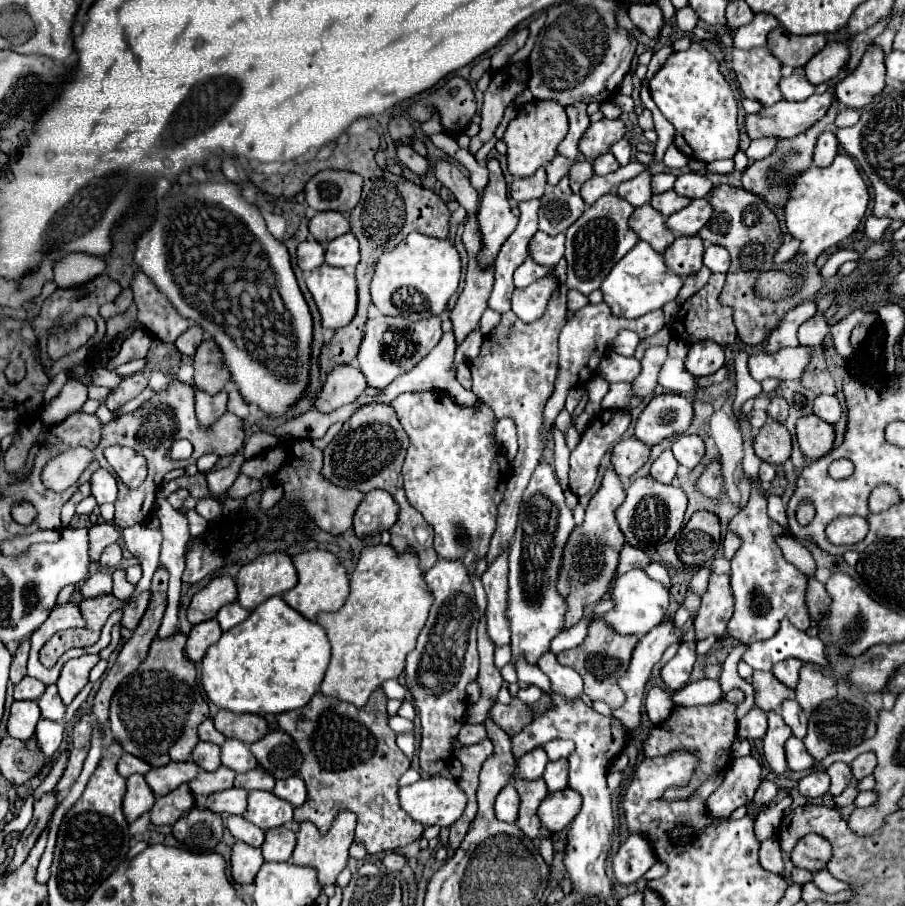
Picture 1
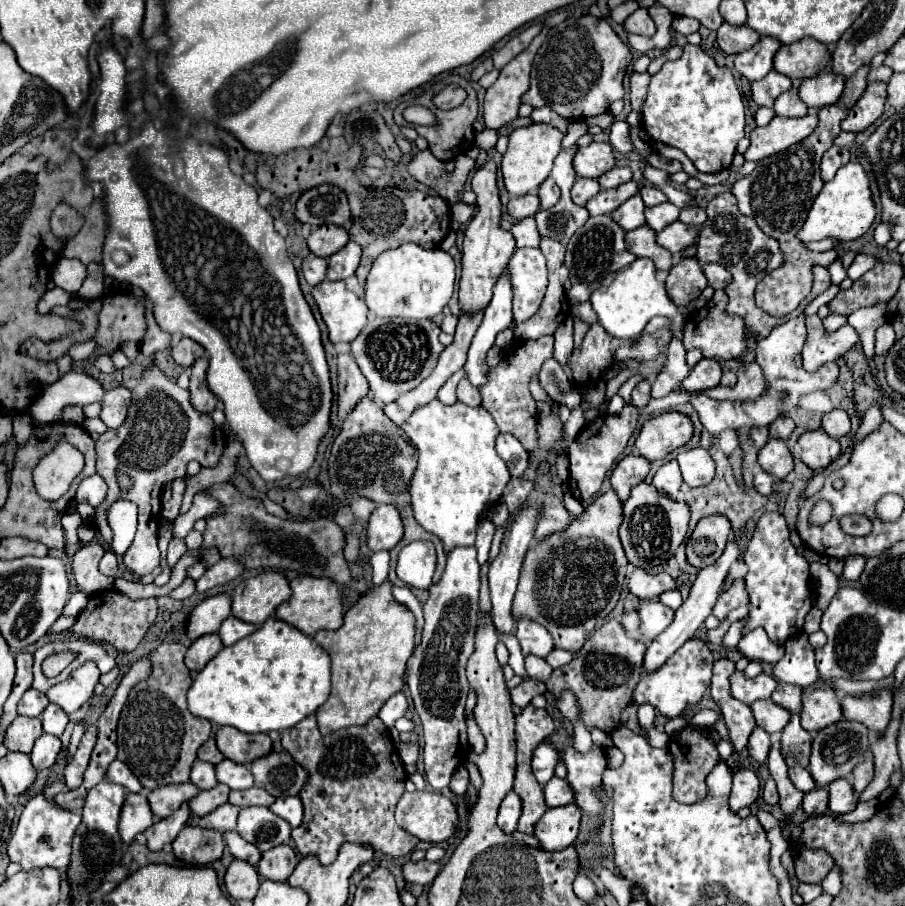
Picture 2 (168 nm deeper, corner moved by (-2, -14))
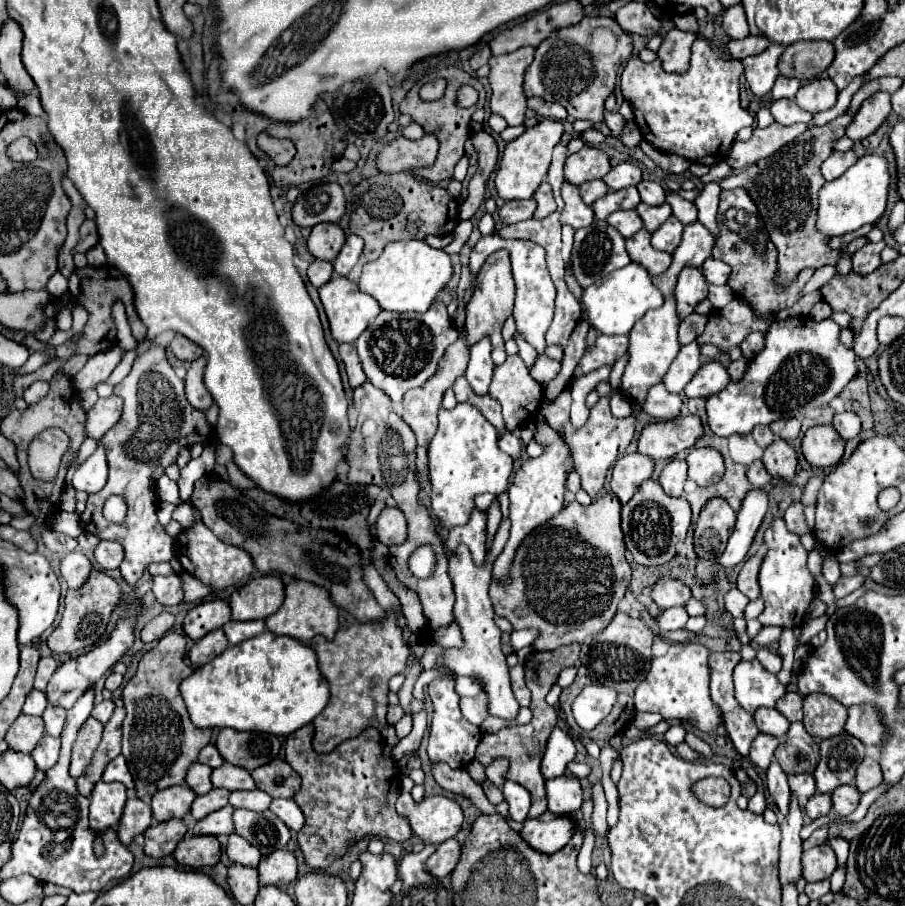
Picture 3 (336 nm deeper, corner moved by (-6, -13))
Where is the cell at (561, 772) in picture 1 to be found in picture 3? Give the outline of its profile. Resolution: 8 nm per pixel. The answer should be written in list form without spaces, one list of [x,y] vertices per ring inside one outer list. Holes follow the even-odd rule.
[[[562,775],[546,781],[548,811],[554,815],[572,815],[582,805],[582,787],[576,777]]]

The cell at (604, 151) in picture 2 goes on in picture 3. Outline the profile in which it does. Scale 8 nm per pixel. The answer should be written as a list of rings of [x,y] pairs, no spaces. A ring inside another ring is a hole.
[[[582,147],[564,163],[564,181],[580,187],[586,181],[602,179],[610,171],[610,159],[600,147]]]

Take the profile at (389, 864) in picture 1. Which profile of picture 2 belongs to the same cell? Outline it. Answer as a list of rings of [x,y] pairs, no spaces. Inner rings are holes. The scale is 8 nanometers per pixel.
[[[410,860],[402,866],[404,880],[410,882],[410,884],[422,884],[422,886],[432,884],[438,870],[440,870],[438,862],[428,862],[428,860],[422,860],[422,862],[412,862]]]

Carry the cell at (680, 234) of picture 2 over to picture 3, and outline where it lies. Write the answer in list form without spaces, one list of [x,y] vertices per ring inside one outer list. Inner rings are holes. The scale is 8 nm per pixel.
[[[670,215],[670,217],[664,221],[664,225],[660,225],[660,227],[652,233],[652,247],[658,249],[658,251],[672,253],[672,251],[678,247],[680,239],[682,239],[682,229],[684,229],[682,223],[680,223],[674,215]]]

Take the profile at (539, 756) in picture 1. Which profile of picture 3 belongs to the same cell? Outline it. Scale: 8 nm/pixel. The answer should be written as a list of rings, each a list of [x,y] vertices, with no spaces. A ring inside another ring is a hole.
[[[554,727],[550,737],[548,737],[546,753],[544,753],[544,759],[542,759],[544,779],[564,775],[568,763],[574,761],[574,755],[576,755],[576,747],[574,747],[572,737],[566,731],[562,731],[560,727]]]

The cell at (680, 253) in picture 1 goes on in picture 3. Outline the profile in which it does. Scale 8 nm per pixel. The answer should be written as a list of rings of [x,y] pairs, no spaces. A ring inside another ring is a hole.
[[[686,267],[678,277],[674,295],[676,295],[676,303],[678,303],[678,317],[684,319],[684,317],[692,315],[694,307],[700,301],[704,301],[708,295],[708,283],[706,283],[702,271],[694,269],[694,267]]]

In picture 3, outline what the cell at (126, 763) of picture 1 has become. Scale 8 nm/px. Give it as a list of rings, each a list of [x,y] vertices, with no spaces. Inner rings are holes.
[[[118,755],[116,759],[112,759],[102,775],[102,781],[120,781],[124,783],[128,789],[134,787],[134,781],[132,781],[132,775],[128,771],[128,765],[126,765],[126,759],[124,755]]]

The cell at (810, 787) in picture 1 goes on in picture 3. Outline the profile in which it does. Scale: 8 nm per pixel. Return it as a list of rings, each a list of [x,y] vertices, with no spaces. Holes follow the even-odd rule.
[[[816,793],[816,795],[812,795],[812,797],[808,799],[804,811],[806,811],[806,815],[808,815],[812,821],[818,819],[818,817],[828,815],[828,813],[832,811],[830,795],[826,795],[826,793]]]

